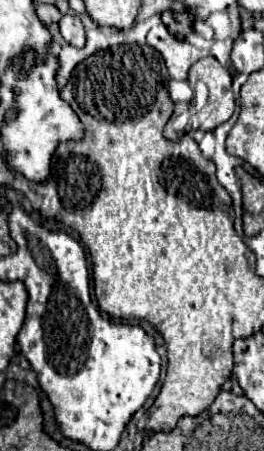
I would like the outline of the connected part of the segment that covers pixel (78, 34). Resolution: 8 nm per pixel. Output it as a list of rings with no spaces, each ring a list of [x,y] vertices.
[[[62,16],[62,20],[60,20],[60,34],[62,34],[62,38],[68,44],[72,44],[76,48],[82,48],[84,42],[86,42],[84,40],[84,26],[82,26],[82,22],[74,20],[72,16]]]

